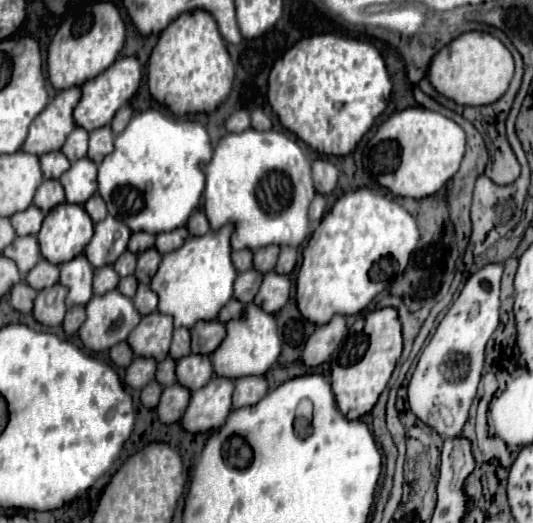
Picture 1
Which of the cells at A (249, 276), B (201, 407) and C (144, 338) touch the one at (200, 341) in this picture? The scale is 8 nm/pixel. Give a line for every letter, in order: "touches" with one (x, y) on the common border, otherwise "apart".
A: apart
B: apart
C: apart

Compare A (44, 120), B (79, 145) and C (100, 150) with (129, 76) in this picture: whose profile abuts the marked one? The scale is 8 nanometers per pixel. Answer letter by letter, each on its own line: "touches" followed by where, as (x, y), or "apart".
A: touches (75, 107)
B: touches (83, 128)
C: touches (99, 127)

